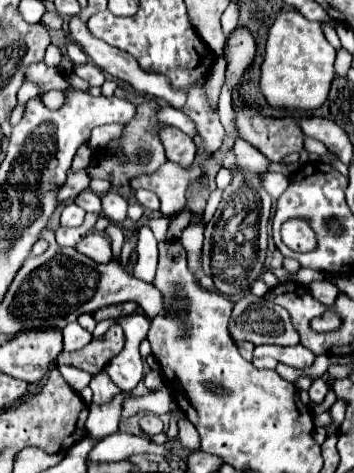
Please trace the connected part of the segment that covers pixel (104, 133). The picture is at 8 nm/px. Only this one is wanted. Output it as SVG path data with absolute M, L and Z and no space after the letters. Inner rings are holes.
M103 125L103 127L95 127L91 131L91 137L87 141L87 145L94 148L105 147L109 143L109 139L115 139L115 135L119 135L119 131L123 131L123 125Z

